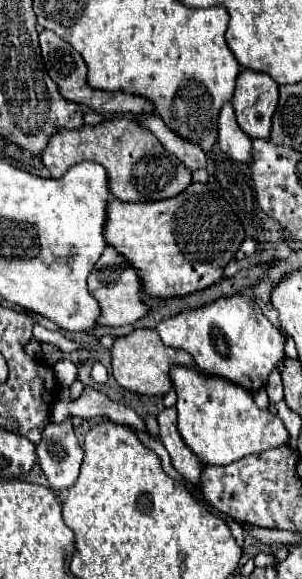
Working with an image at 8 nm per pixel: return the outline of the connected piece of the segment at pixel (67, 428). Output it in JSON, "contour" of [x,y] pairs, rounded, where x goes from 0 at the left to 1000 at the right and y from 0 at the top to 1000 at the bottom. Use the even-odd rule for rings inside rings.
{"contour":[[[212,725],[205,732],[159,729],[159,736],[139,739],[139,756],[119,767],[119,788],[179,846],[219,846],[252,832],[278,777],[245,753],[232,725]]]}

